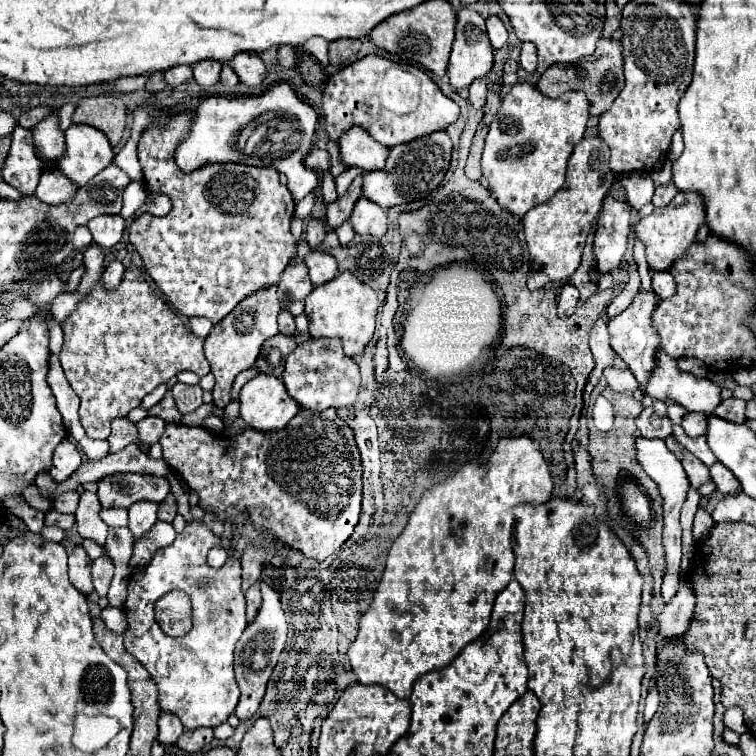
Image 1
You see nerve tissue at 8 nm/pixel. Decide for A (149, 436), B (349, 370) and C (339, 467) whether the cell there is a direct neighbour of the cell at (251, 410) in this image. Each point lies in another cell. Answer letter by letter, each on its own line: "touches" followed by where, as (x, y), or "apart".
A: apart
B: touches (290, 394)
C: touches (274, 430)

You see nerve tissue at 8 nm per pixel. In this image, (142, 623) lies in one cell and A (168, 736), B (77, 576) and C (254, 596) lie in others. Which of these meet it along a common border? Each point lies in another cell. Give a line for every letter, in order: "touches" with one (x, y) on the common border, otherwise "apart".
A: touches (177, 718)
B: apart
C: touches (245, 609)

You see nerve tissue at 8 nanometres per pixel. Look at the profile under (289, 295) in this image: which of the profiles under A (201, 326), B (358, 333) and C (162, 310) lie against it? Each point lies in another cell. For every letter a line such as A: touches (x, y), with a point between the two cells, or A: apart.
A: apart
B: touches (305, 298)
C: apart

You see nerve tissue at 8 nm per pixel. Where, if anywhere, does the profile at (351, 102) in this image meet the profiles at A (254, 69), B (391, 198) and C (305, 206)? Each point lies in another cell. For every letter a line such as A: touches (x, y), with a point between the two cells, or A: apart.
A: apart
B: touches (417, 138)
C: apart

